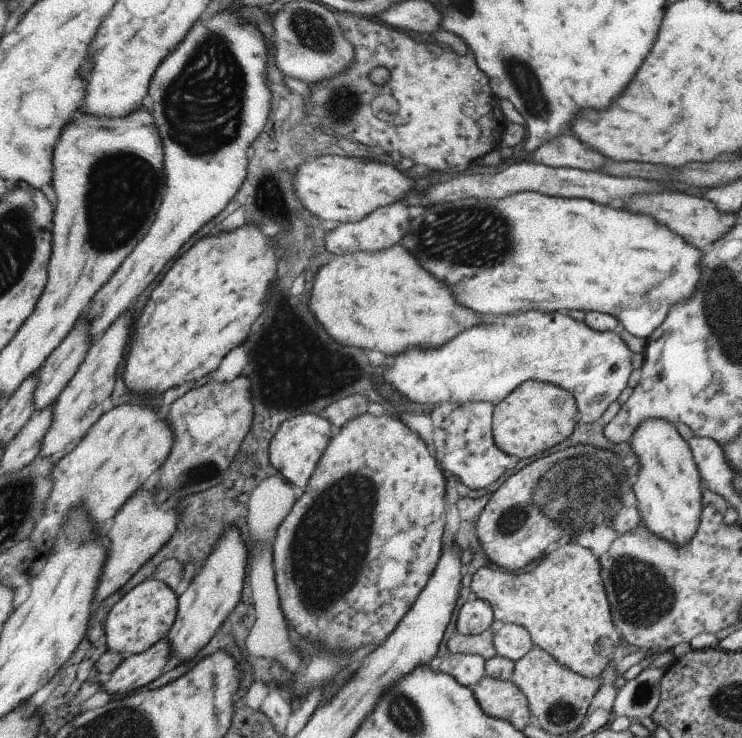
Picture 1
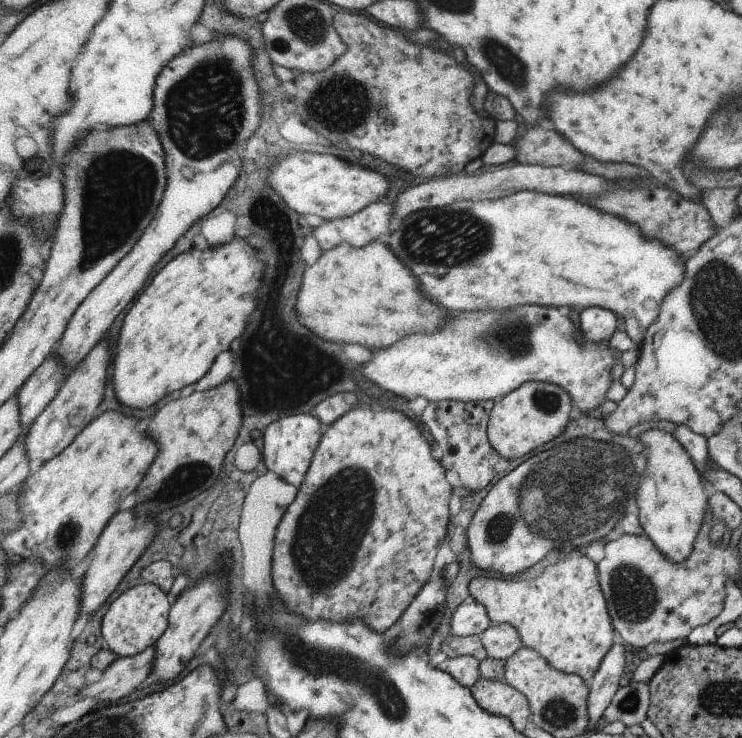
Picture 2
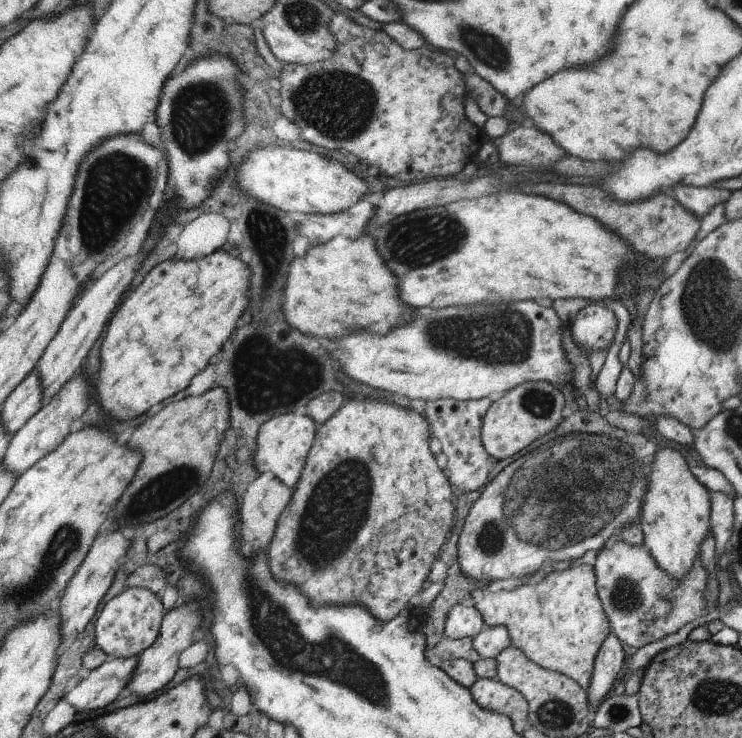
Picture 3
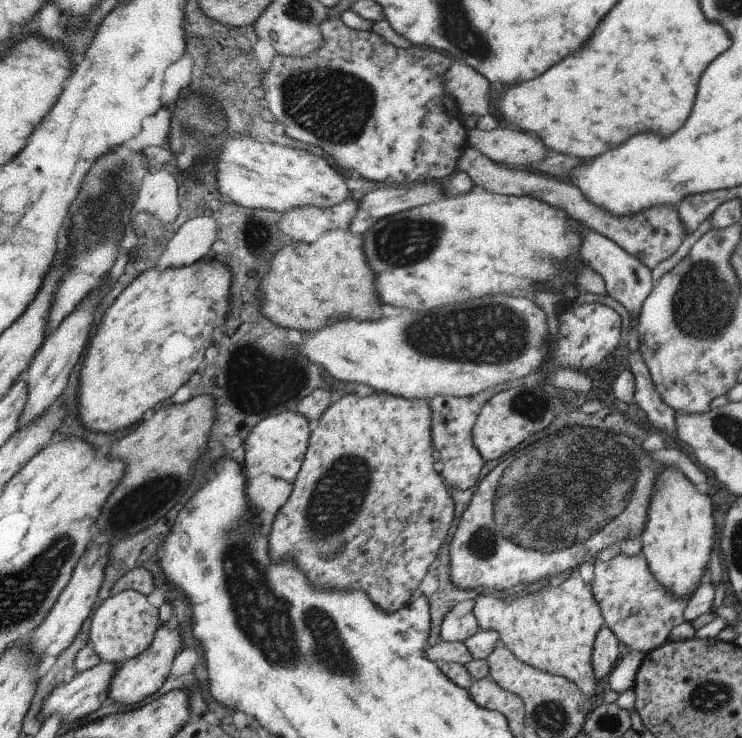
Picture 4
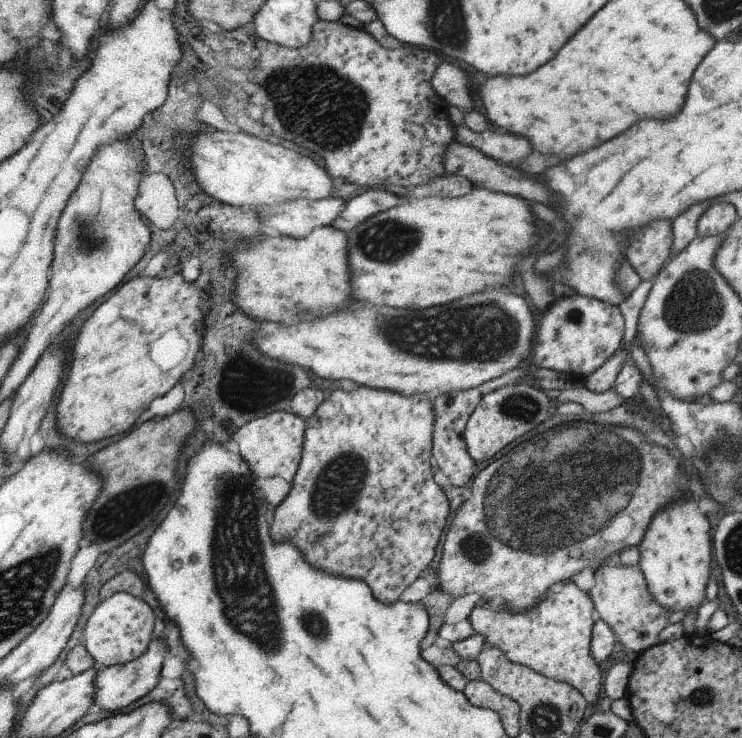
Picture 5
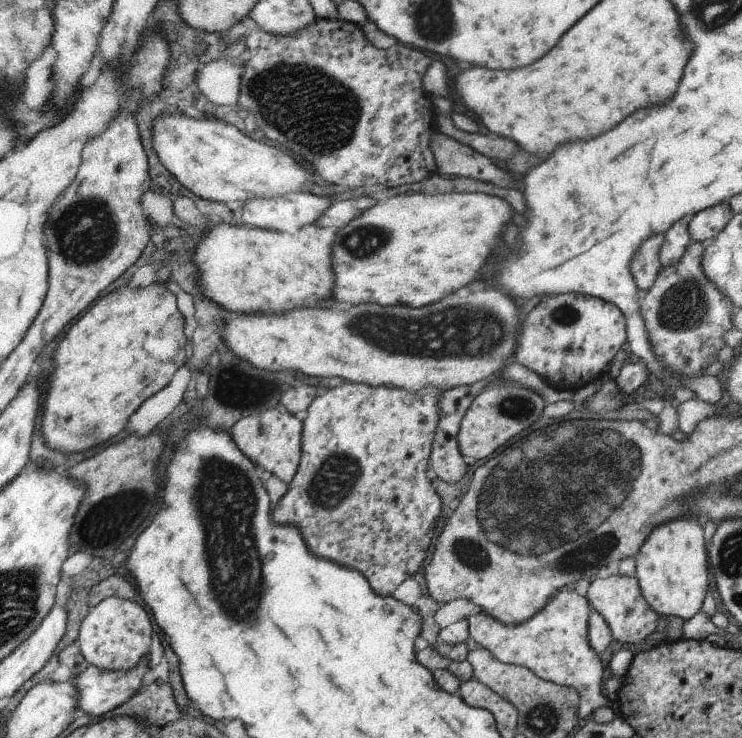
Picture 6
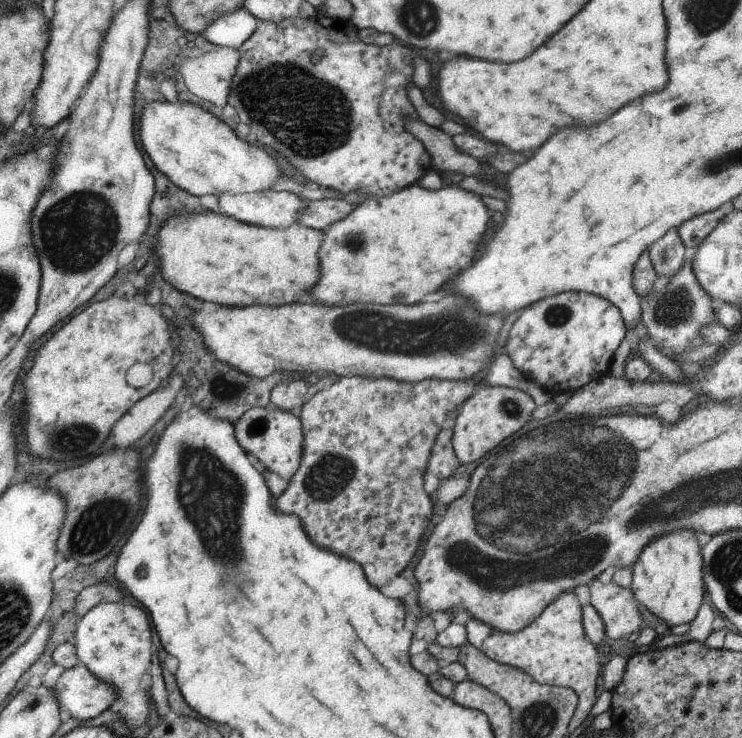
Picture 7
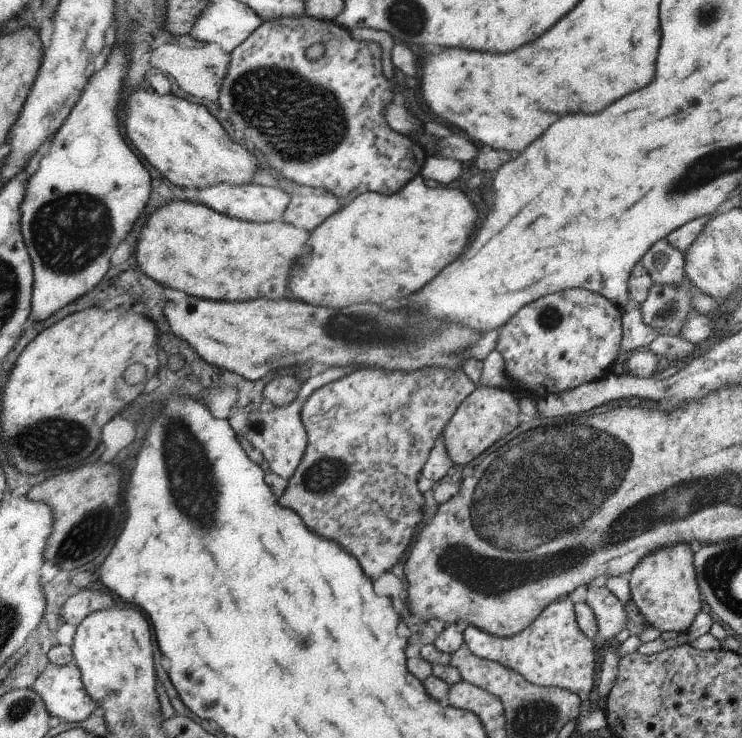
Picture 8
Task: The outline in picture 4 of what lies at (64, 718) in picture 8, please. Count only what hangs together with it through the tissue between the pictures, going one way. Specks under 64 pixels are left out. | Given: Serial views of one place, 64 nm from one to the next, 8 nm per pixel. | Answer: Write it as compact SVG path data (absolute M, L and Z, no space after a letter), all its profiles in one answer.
M162 623L149 649L146 649L144 653L139 654L137 657L125 661L124 664L120 664L113 681L110 683L110 703L115 701L120 704L138 704L144 698L150 698L152 694L156 694L164 686L166 678L170 676L172 662L174 662L180 648L182 648L180 628L168 628L166 623Z

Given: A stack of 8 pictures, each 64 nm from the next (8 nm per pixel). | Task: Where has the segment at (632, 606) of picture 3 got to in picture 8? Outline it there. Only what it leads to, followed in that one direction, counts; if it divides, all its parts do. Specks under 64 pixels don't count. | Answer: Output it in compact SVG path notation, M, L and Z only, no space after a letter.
M591 586L585 603L590 606L598 626L598 637L606 640L626 629L628 618L624 605L606 586Z

